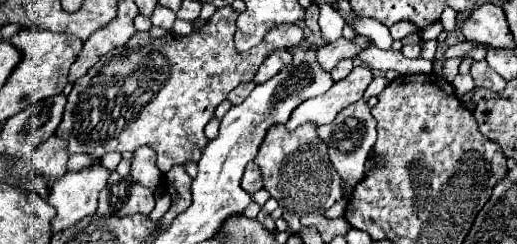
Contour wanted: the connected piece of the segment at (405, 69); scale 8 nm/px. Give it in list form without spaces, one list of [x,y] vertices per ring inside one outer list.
[[[375,44],[371,48],[367,48],[365,52],[361,52],[359,58],[369,68],[375,68],[375,70],[381,70],[381,72],[395,70],[395,72],[399,72],[403,76],[407,76],[407,74],[429,74],[431,66],[433,66],[433,62],[429,62],[425,58],[409,60],[409,58],[405,58],[401,52],[397,52],[393,48],[391,50],[381,50]]]

